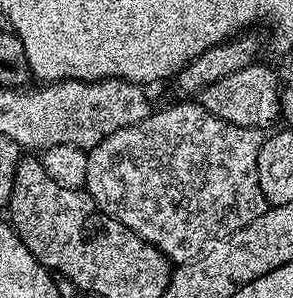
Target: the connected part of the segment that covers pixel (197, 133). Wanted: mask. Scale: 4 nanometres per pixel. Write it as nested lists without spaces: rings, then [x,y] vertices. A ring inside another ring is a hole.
[[[197,102],[178,103],[182,104],[170,104],[167,108],[160,109],[159,112],[158,109],[151,111],[150,116],[144,118],[144,122],[136,122],[136,126],[116,130],[116,134],[104,138],[104,142],[89,149],[86,153],[88,170],[84,185],[85,191],[89,192],[90,197],[98,203],[100,211],[116,218],[116,222],[128,226],[128,230],[132,230],[137,236],[144,238],[144,242],[156,246],[156,250],[164,253],[167,260],[174,266],[190,263],[191,260],[202,255],[215,238],[224,237],[229,232],[235,232],[248,226],[256,218],[260,218],[268,207],[266,196],[260,190],[260,178],[258,177],[258,155],[264,139],[263,133],[257,128],[232,126],[232,122],[224,122],[220,118],[216,118],[216,114],[204,110],[204,106]]]

